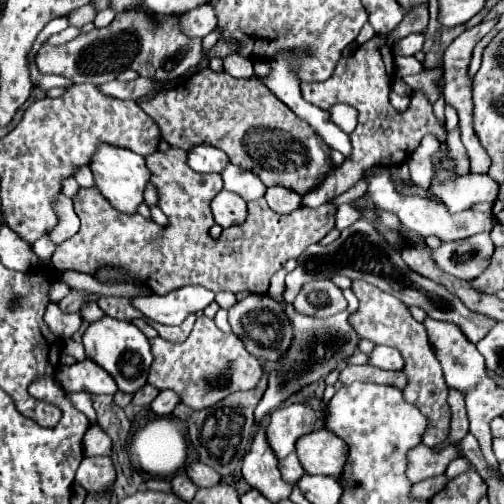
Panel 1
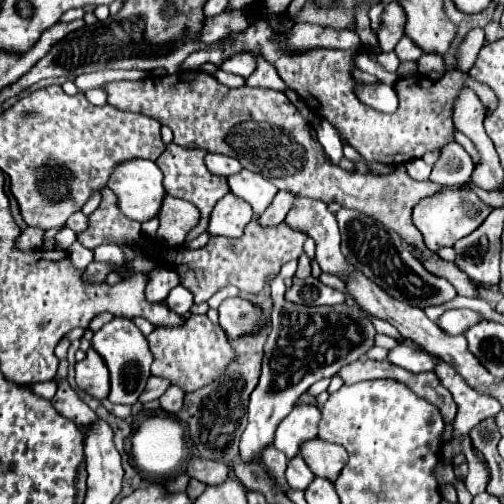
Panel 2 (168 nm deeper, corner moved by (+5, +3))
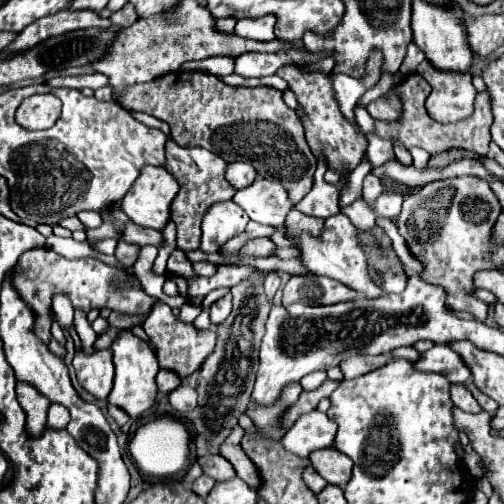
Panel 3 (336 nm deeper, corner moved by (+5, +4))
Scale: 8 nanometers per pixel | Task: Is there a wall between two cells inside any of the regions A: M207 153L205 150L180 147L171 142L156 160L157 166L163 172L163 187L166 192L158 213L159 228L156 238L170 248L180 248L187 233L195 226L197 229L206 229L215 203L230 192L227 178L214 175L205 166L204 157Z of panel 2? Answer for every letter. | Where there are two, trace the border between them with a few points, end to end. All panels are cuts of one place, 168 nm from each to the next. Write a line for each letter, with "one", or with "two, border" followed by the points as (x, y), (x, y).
A: two, border (166, 194), (187, 200), (199, 211), (197, 226)

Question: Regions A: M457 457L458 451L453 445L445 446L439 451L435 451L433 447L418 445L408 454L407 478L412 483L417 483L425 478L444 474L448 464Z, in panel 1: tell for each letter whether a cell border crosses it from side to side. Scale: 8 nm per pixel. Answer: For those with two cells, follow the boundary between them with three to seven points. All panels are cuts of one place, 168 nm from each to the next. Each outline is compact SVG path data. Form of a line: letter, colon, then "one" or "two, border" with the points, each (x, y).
A: one

